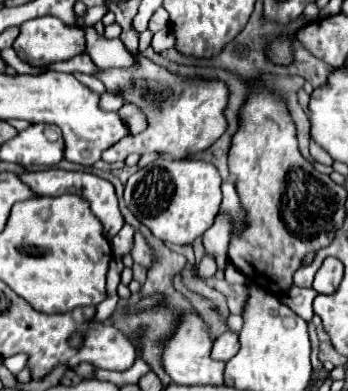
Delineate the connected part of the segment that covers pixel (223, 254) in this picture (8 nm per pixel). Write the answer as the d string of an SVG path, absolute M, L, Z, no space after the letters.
M218 214L216 222L204 234L205 252L214 256L219 270L224 270L229 263L227 250L230 242L230 230L232 230L230 214Z

